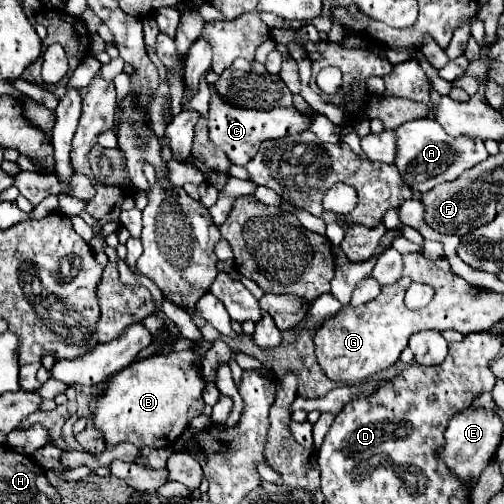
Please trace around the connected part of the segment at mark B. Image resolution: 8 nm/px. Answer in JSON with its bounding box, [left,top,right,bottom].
[94,351,206,447]

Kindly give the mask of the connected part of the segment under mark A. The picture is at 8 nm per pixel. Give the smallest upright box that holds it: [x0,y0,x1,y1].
[394,117,488,193]

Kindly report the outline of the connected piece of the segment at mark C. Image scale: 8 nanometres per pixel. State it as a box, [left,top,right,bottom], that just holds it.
[208,85,310,165]

